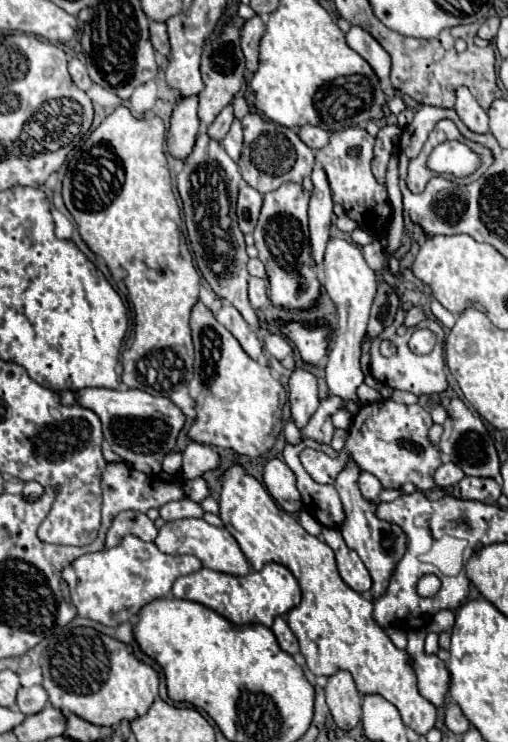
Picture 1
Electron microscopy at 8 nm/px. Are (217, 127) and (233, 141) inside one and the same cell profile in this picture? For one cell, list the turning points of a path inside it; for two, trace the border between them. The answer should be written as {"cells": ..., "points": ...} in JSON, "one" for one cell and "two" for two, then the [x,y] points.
{"cells":"two","points":[[222,142],[222,139],[224,139],[224,137],[228,134],[228,131],[230,130],[230,127],[232,126],[233,120],[235,118]]}

